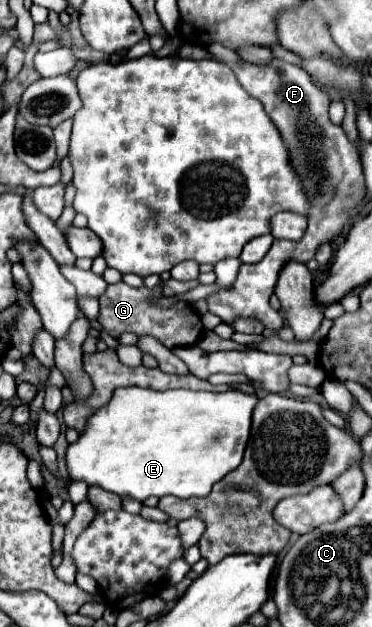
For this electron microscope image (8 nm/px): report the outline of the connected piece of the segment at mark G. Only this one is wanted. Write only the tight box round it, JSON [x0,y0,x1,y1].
[99,281,203,349]

